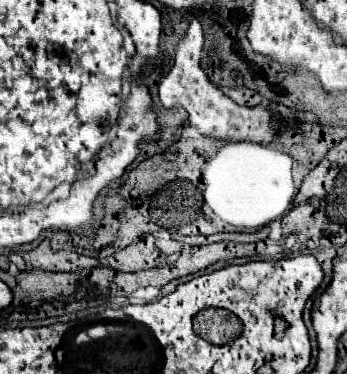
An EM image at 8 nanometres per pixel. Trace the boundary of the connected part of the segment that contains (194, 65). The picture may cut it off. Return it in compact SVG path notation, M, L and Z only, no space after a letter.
M191 20L187 28L187 36L177 46L175 64L169 70L169 74L163 78L163 82L159 84L159 98L163 106L165 108L183 106L189 112L189 122L203 136L217 138L217 140L249 140L249 142L269 144L279 134L279 128L273 122L275 112L269 110L267 106L253 106L253 108L239 106L231 98L227 98L221 90L217 90L199 66L201 48L203 48L201 24L197 20Z

